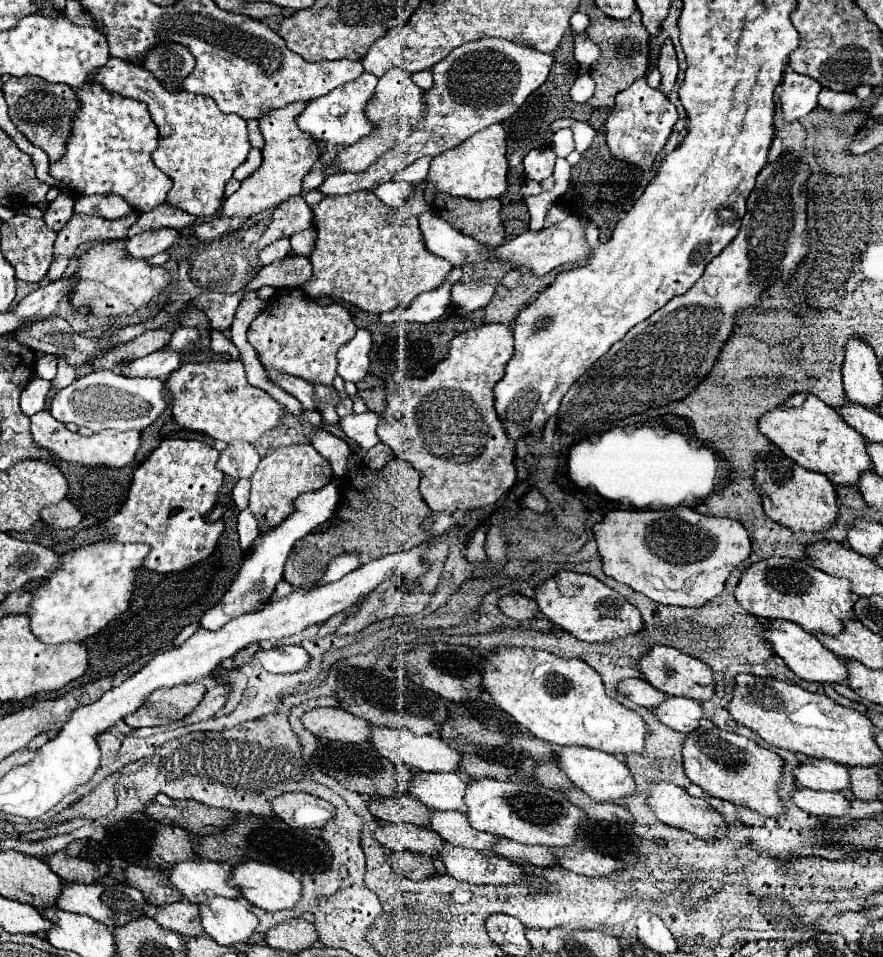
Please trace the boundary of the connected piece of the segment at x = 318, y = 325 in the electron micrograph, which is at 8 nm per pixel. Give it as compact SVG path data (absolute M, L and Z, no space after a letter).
M295 287L277 289L273 293L265 309L255 317L255 321L251 321L247 339L255 347L265 369L277 369L309 383L329 387L337 377L337 351L345 345L345 341L353 339L353 333L357 333L357 327L345 307L339 303L319 305Z

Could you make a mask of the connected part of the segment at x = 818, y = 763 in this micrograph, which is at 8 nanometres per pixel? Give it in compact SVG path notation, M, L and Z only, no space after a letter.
M803 759L803 763L795 769L795 777L797 783L807 789L817 789L817 791L849 789L849 769L833 761Z

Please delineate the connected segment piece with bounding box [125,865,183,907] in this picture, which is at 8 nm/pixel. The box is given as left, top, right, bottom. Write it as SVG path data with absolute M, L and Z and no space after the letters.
M129 865L125 869L125 877L127 877L129 885L139 889L145 895L147 903L153 907L177 903L183 899L181 893L177 893L177 889L173 889L173 885L169 885L167 873L163 873L159 869L143 869L137 865Z

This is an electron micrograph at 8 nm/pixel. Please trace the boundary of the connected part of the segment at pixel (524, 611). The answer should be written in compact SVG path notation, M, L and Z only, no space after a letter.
M505 595L499 601L499 609L515 621L531 621L539 617L537 603L525 595Z

